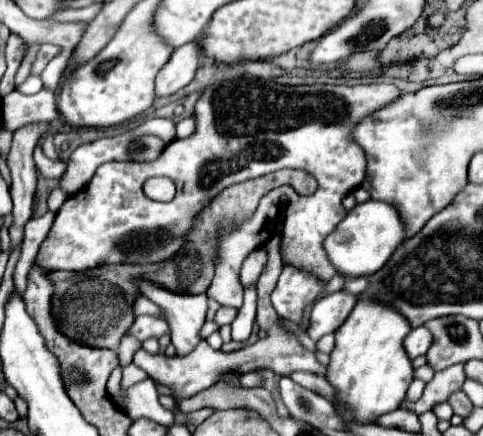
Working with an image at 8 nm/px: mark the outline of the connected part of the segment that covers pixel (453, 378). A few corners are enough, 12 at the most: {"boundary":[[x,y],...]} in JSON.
{"boundary":[[464,364],[434,374],[416,402],[400,408],[420,414],[448,400],[464,384]]}

